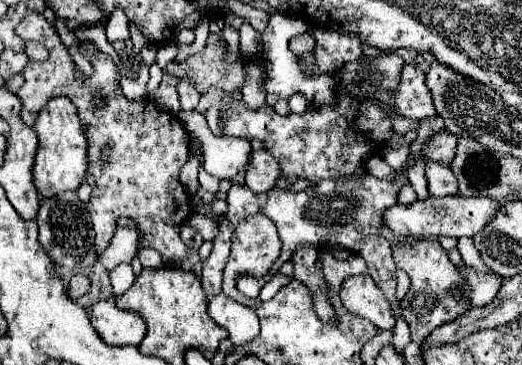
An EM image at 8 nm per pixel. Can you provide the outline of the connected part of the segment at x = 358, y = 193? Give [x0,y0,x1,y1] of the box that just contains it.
[202,156,422,298]

